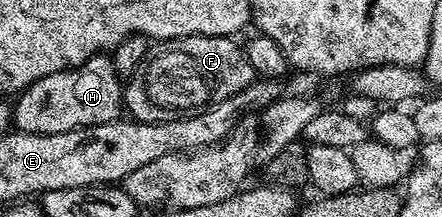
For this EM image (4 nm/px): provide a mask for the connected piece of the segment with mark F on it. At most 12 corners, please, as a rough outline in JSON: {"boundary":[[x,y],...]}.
{"boundary":[[229,36],[155,43],[125,81],[125,111],[155,124],[256,79]]}

